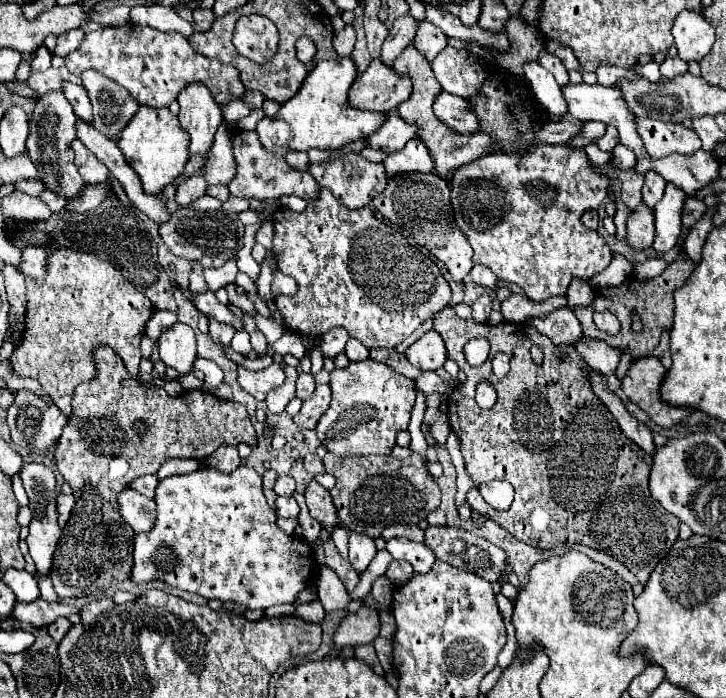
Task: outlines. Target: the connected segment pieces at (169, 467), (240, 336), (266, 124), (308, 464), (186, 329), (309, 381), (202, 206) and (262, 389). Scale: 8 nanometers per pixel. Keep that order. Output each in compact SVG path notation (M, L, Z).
M171 459L167 461L159 471L157 471L157 477L159 479L165 479L169 475L179 475L179 473L191 473L195 469L199 469L201 463L199 461L189 461L189 459Z
M243 329L243 331L237 331L233 341L231 341L231 347L233 351L241 353L241 355L247 355L251 351L251 343L249 343L249 333Z
M351 57L317 61L315 69L305 77L297 95L285 101L275 117L264 117L257 124L255 131L262 145L273 151L275 155L283 157L289 151L309 151L313 147L339 149L373 133L377 127L381 127L387 115L359 111L349 105L347 93L355 77L357 77L357 67Z
M307 453L305 459L303 459L303 463L305 463L305 469L307 469L311 475L315 475L315 473L323 473L323 471L325 471L323 461L317 457L317 453Z
M175 323L159 337L157 345L159 345L161 361L167 367L175 369L177 373L193 371L197 349L195 349L195 333L189 325Z
M301 373L299 379L297 379L297 393L295 393L295 397L305 401L305 399L309 399L313 395L313 391L315 391L313 375L311 373Z
M209 196L200 197L199 199L196 199L194 203L188 206L188 208L203 210L203 211L208 211L208 210L219 211L221 207L222 207L221 201Z
M277 363L261 369L261 371L249 371L243 365L239 365L237 367L237 381L255 399L265 401L267 391L279 387L285 381L285 373L283 373L283 369Z

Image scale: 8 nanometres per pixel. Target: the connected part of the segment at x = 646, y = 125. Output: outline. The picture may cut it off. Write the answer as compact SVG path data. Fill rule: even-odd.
M639 119L637 121L639 135L643 137L647 153L657 157L667 157L671 153L693 153L701 149L701 139L697 133L685 125L677 127L677 123L661 123L657 119Z

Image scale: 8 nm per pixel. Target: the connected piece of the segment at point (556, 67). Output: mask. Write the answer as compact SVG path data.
M541 51L541 53L539 53L539 65L543 65L547 71L551 71L559 85L569 83L567 69L565 69L563 61L561 61L557 55L553 55L553 53L549 53L549 51Z

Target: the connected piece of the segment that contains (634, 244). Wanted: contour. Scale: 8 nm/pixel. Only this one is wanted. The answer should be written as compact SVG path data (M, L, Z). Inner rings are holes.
M637 205L627 219L627 235L625 241L631 249L643 251L651 247L655 237L655 227L653 227L653 211L647 205Z

